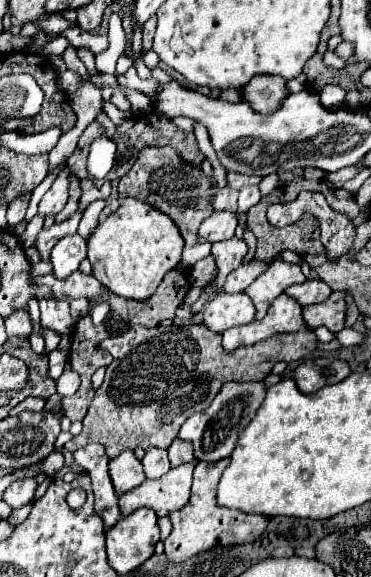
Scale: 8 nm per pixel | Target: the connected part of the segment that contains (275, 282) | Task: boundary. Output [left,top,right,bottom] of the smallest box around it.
[246,260,306,320]

